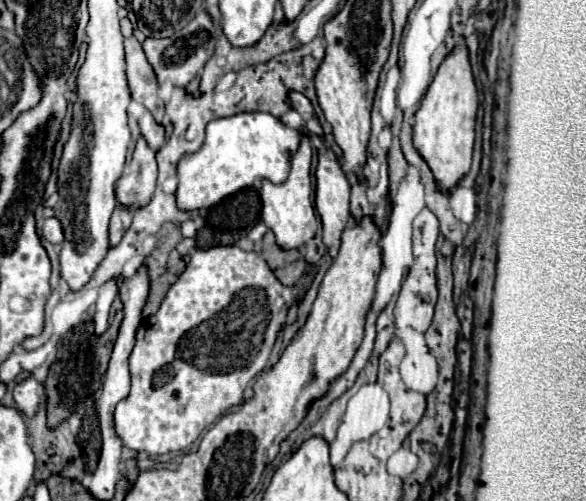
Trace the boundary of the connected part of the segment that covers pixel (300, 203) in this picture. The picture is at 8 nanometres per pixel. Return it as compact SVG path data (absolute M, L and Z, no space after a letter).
M304 133L298 151L292 155L290 177L282 185L274 185L272 181L262 179L262 187L259 191L262 197L262 221L274 231L276 243L284 249L302 247L308 239L314 237L320 225L312 203L310 171L312 171L312 143L310 143L310 133Z

